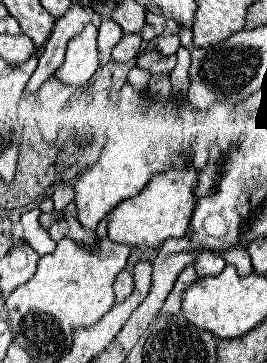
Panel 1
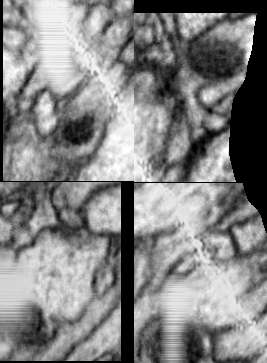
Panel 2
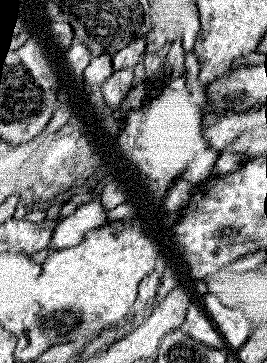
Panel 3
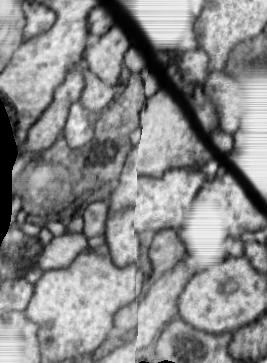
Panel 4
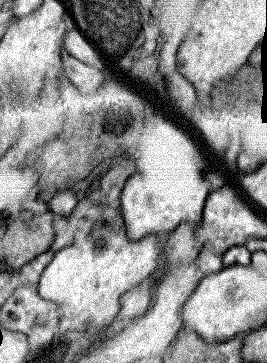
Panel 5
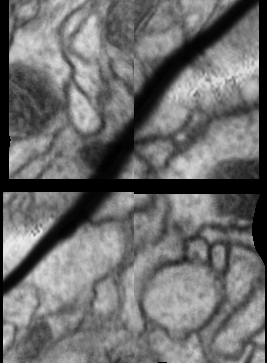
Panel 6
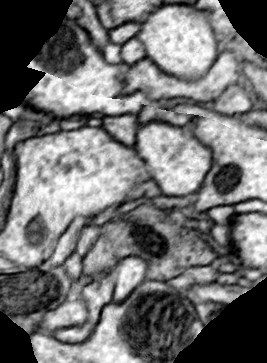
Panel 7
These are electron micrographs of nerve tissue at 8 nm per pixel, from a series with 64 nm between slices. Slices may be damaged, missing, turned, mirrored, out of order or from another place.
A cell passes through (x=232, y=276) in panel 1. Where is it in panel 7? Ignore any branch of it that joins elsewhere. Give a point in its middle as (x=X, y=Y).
(x=180, y=40)

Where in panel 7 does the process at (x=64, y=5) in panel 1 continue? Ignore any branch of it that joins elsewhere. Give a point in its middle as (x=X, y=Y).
(x=76, y=334)

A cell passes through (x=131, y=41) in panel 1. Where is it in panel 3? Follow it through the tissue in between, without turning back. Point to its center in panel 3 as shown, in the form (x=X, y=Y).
(x=119, y=85)

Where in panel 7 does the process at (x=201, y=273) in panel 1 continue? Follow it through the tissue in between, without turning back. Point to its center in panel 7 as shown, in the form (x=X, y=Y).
(x=131, y=50)

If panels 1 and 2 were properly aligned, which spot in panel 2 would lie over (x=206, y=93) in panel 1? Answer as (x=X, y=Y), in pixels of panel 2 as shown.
(x=190, y=81)

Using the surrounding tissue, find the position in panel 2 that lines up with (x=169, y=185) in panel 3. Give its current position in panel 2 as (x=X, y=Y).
(x=174, y=138)

